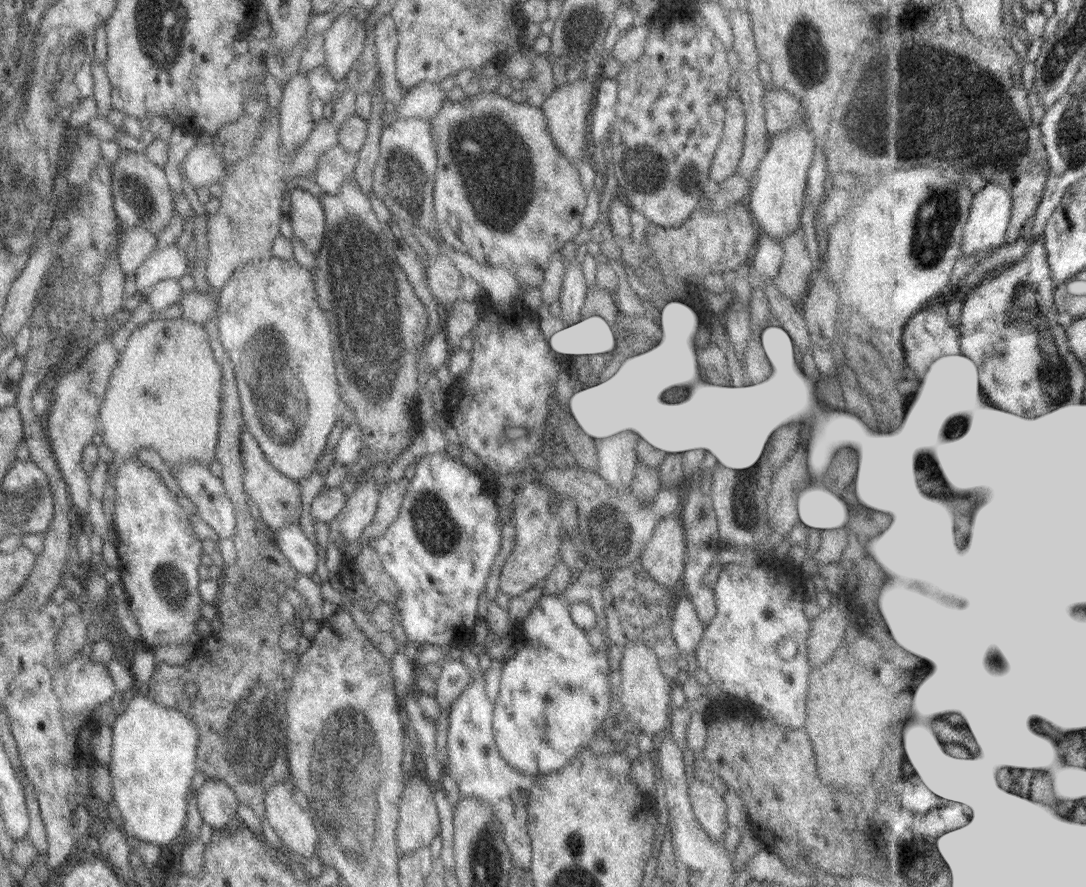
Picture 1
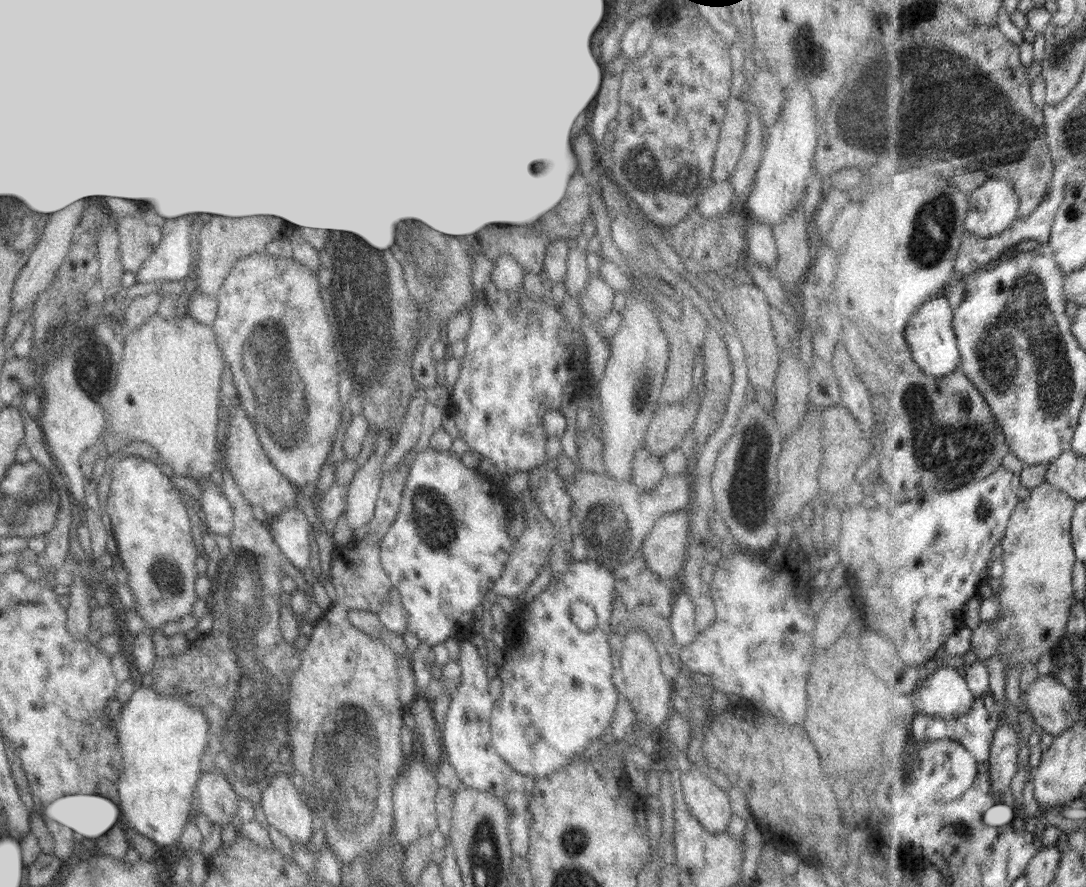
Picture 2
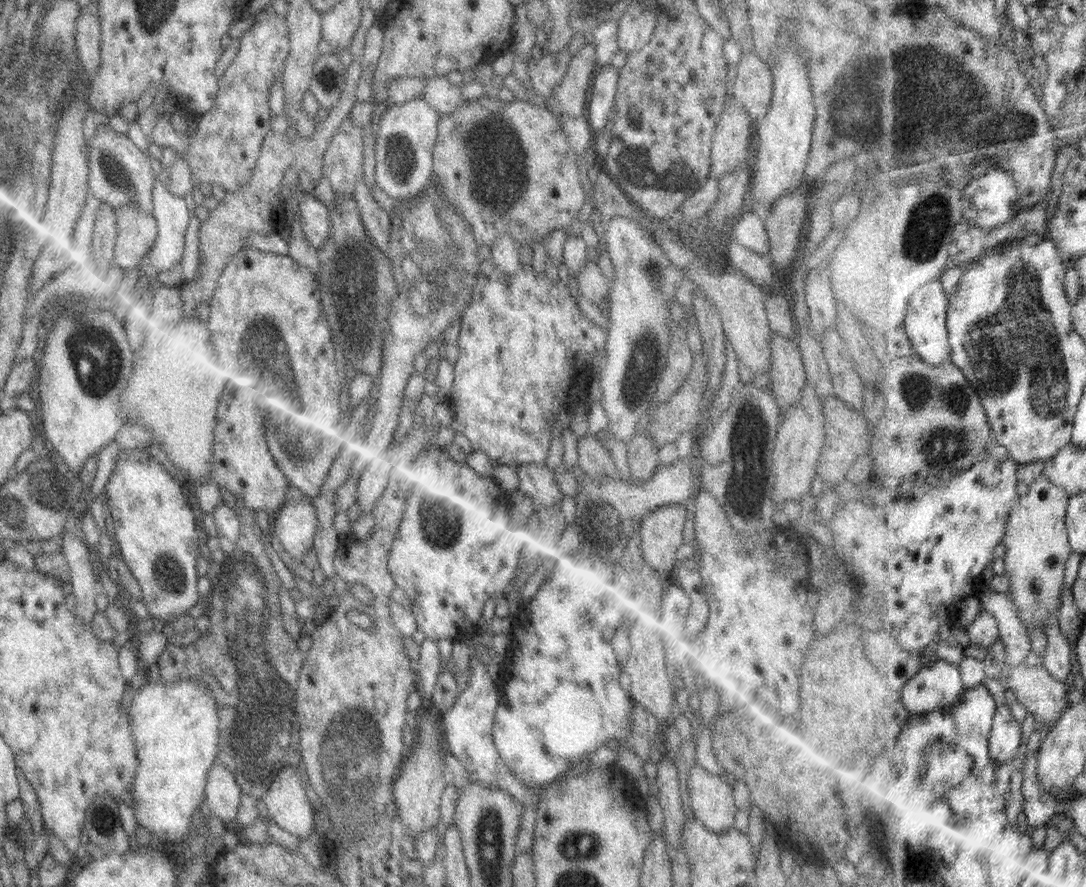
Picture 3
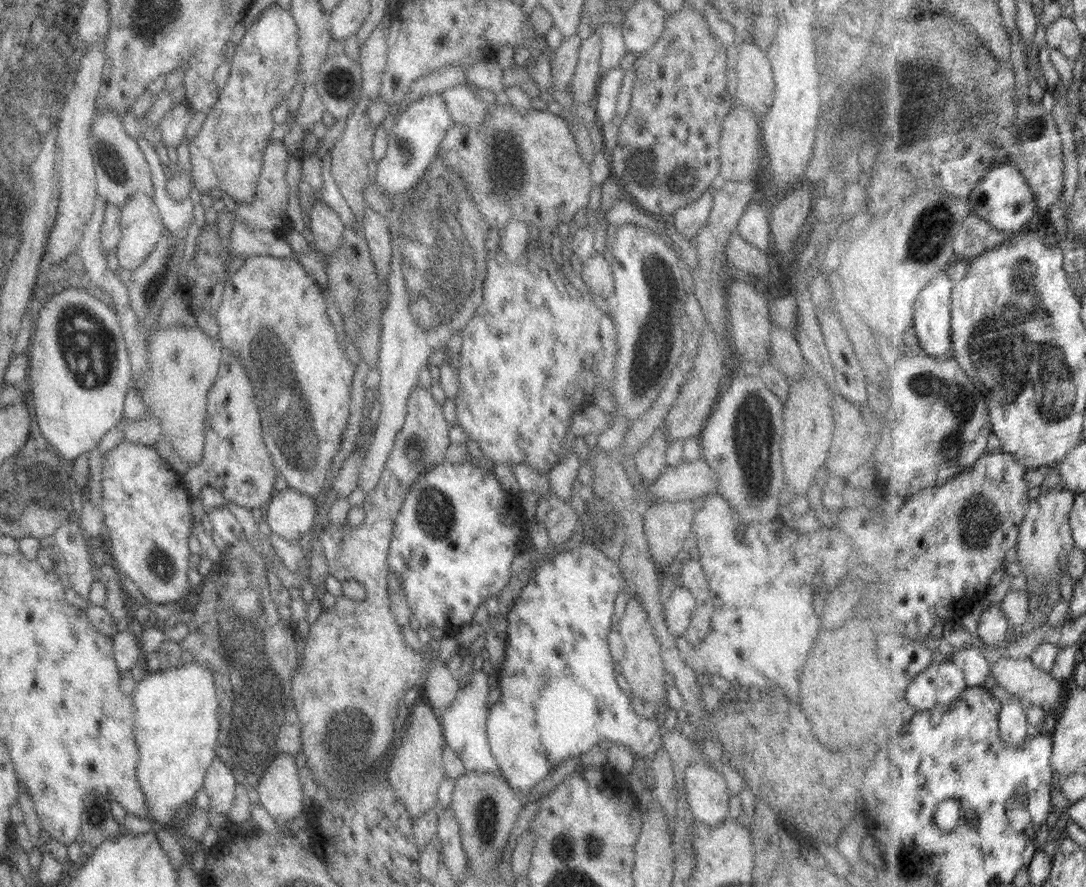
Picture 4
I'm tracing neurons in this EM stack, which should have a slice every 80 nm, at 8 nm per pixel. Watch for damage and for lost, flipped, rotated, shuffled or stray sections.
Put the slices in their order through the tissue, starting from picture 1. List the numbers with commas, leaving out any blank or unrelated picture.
1, 2, 3, 4

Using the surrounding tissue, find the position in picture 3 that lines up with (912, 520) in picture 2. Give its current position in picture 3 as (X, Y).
(907, 517)

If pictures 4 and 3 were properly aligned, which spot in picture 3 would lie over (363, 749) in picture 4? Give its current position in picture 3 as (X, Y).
(368, 752)

